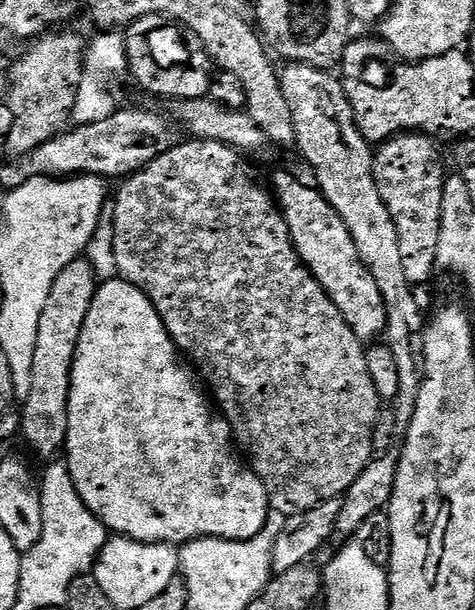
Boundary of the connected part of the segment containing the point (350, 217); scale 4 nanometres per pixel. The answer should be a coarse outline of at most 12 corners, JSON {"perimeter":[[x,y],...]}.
{"perimeter":[[288,63],[295,144],[386,301],[397,428],[426,377],[426,315],[332,71]]}

